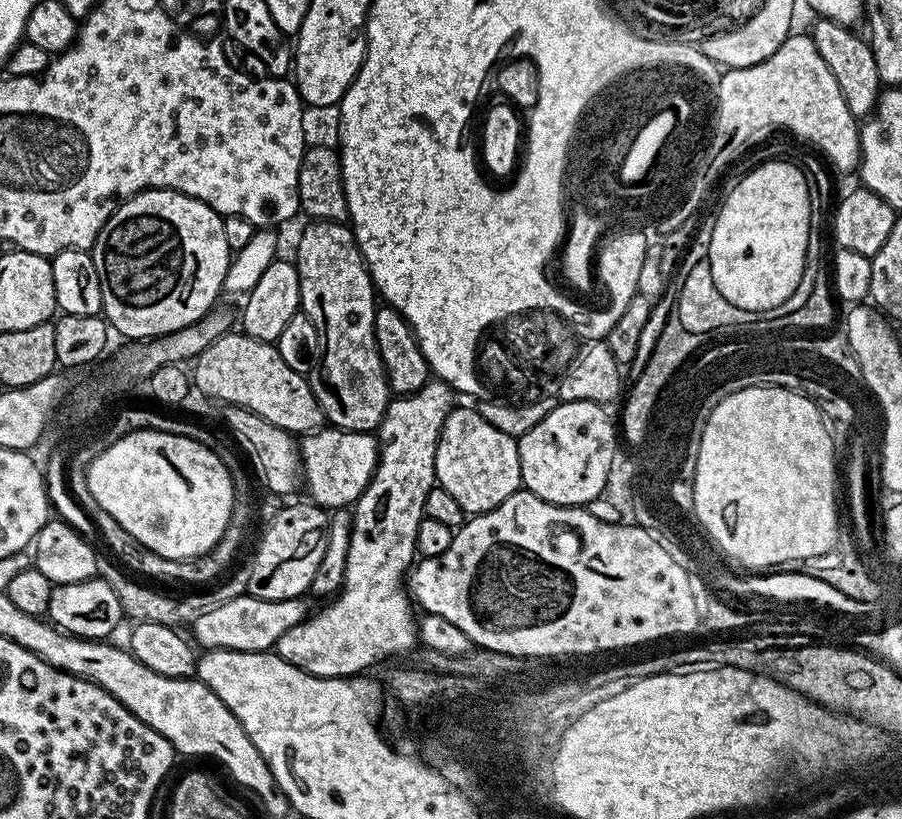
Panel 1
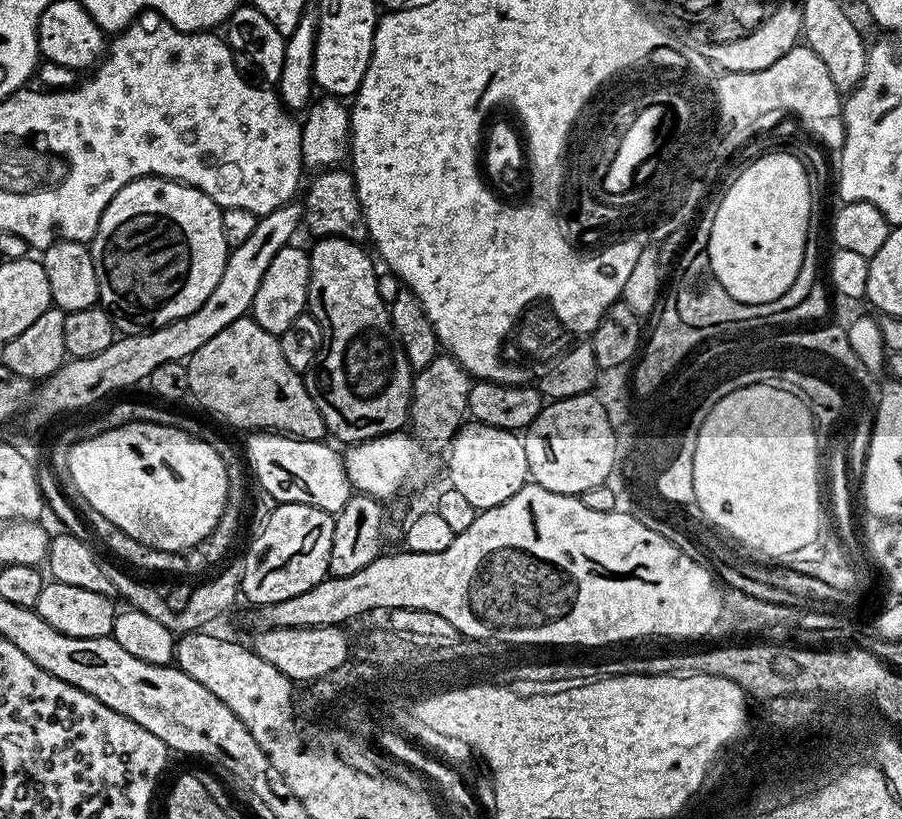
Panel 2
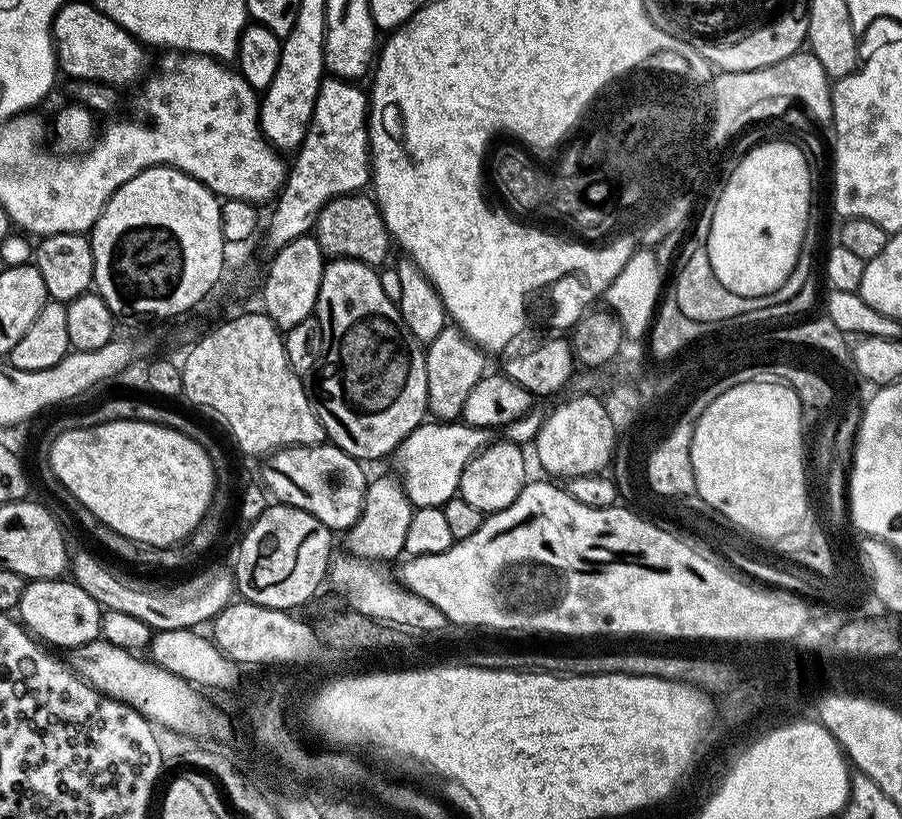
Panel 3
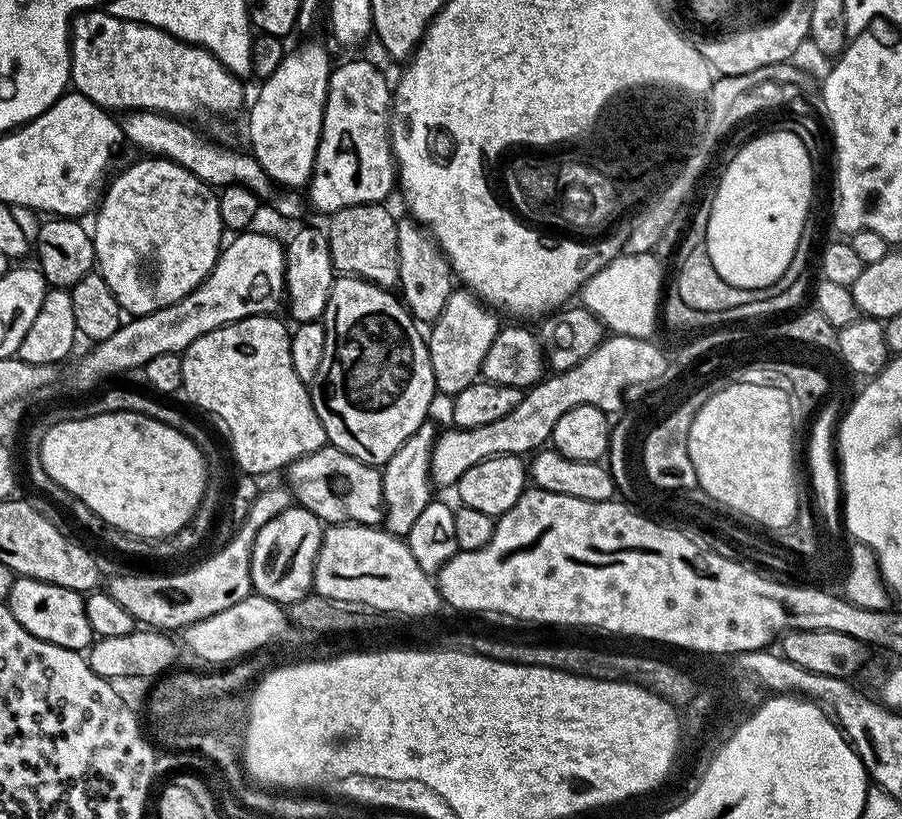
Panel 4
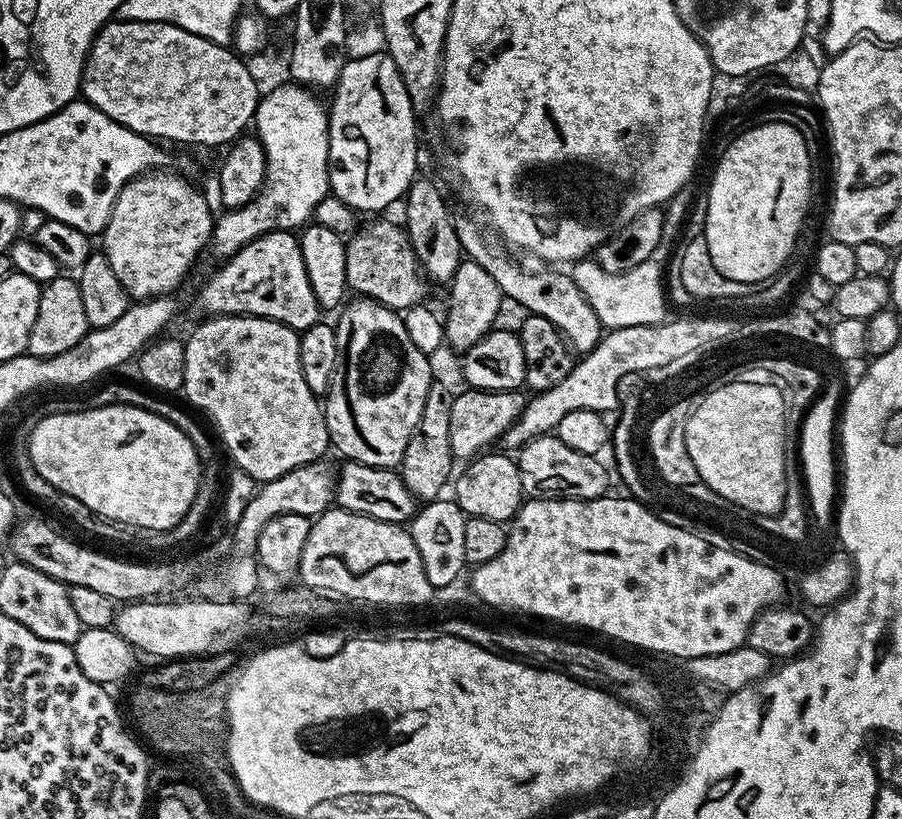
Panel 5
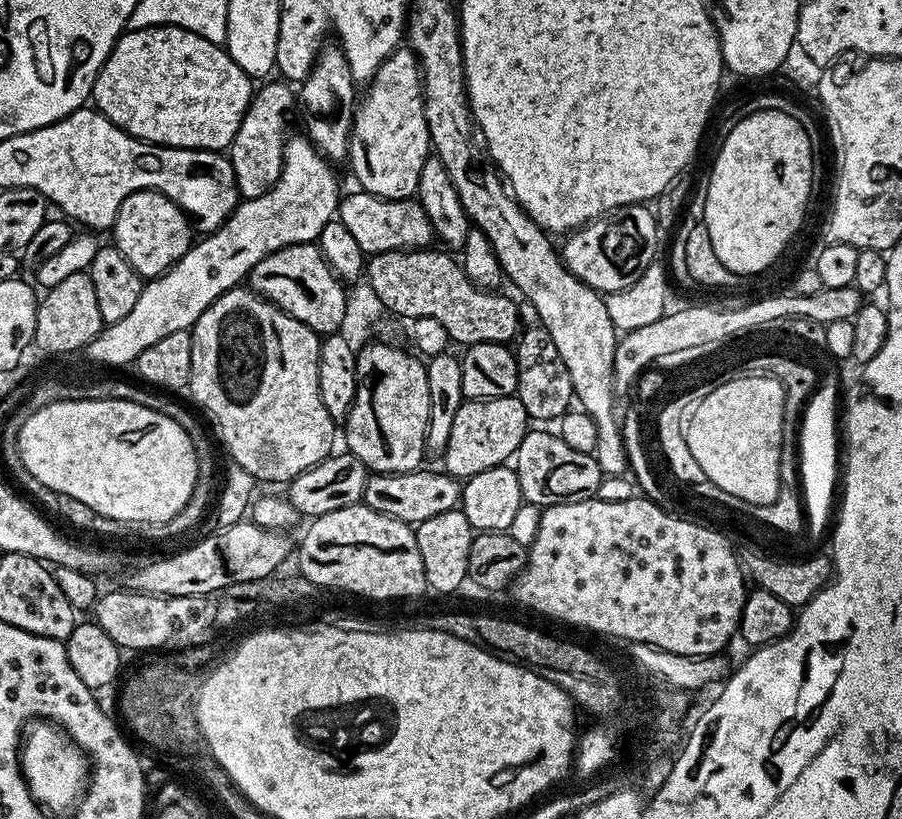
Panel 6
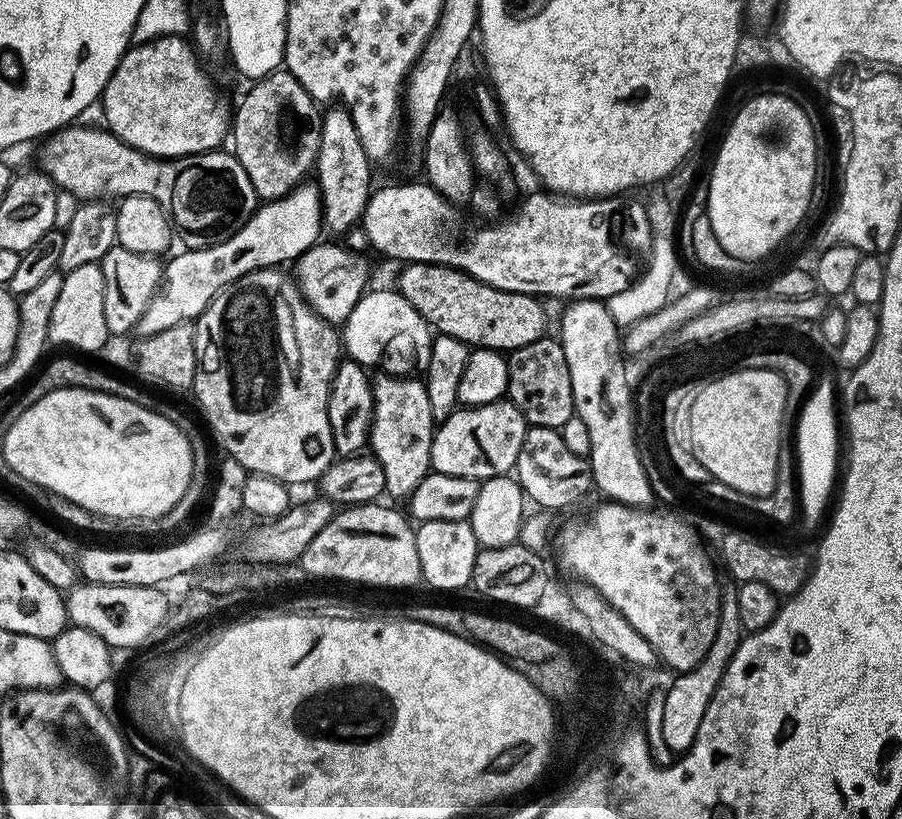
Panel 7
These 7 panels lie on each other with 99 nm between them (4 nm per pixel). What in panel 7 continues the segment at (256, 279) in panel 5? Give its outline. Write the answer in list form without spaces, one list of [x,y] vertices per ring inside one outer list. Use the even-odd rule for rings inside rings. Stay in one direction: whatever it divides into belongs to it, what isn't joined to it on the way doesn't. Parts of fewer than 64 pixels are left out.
[[[317,242],[312,245],[312,247],[307,248],[305,252],[297,258],[294,262],[294,268],[296,268],[296,272],[294,271],[294,279],[296,281],[296,285],[300,287],[300,293],[304,296],[305,302],[311,306],[316,313],[320,315],[320,317],[325,320],[330,325],[333,326],[343,326],[347,319],[350,318],[351,311],[354,310],[355,306],[357,306],[359,300],[364,296],[366,292],[369,291],[370,288],[370,277],[372,275],[372,269],[374,267],[373,261],[370,262],[367,259],[369,258],[363,252],[351,252],[349,248],[347,248],[343,243],[340,244],[324,244],[325,242]]]

